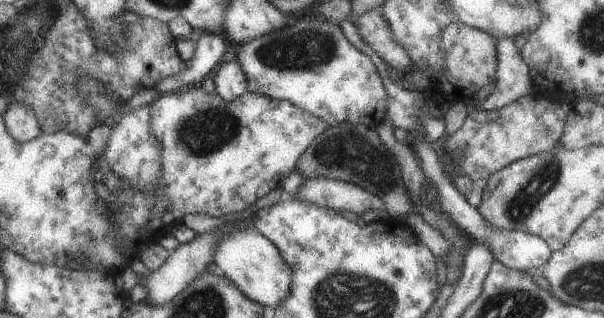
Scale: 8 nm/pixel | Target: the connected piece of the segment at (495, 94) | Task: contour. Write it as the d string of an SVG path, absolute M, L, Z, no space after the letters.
M496 38L495 42L497 53L496 86L494 87L494 91L484 101L479 103L478 109L480 110L497 110L522 96L533 93L530 74L528 74L529 67L521 58L514 40L512 38Z

